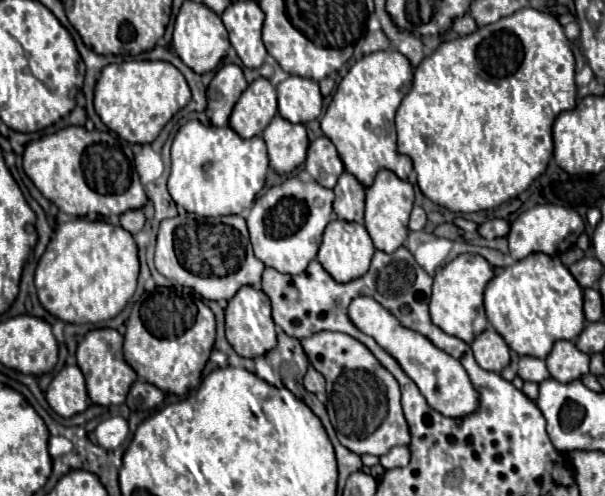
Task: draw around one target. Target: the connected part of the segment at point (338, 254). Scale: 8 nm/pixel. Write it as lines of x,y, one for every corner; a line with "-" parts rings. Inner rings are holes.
332,220
322,236
322,244
318,250
318,262
322,268
336,280
336,282
350,282
354,278
360,278
368,272
370,258
374,254
374,244
364,228
364,224
358,222
344,222
344,220

